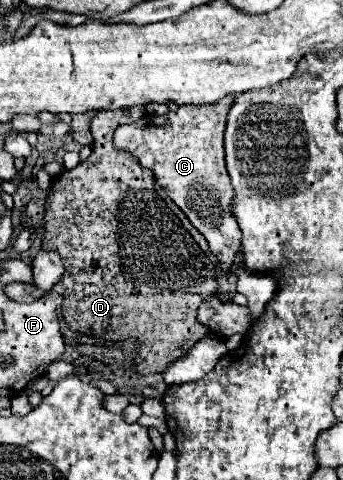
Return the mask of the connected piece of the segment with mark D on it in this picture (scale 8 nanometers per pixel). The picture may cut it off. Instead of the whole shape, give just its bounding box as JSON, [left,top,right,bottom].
[36,106,218,374]

